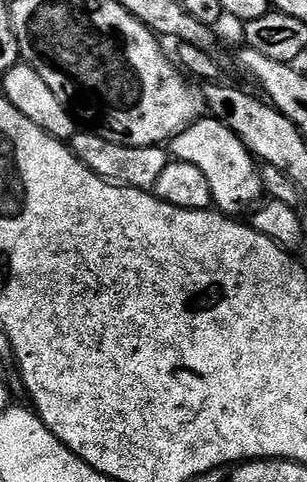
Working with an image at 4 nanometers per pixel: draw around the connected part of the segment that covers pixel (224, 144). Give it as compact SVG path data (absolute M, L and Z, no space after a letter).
M194 119L189 126L169 140L167 151L176 162L190 163L195 165L195 169L203 169L203 177L207 177L207 185L211 185L213 207L218 212L237 217L244 207L252 208L262 198L258 160L245 148L243 141L239 141L239 137L235 137L235 133L231 133L231 129L227 129L227 125L223 125L217 119Z

